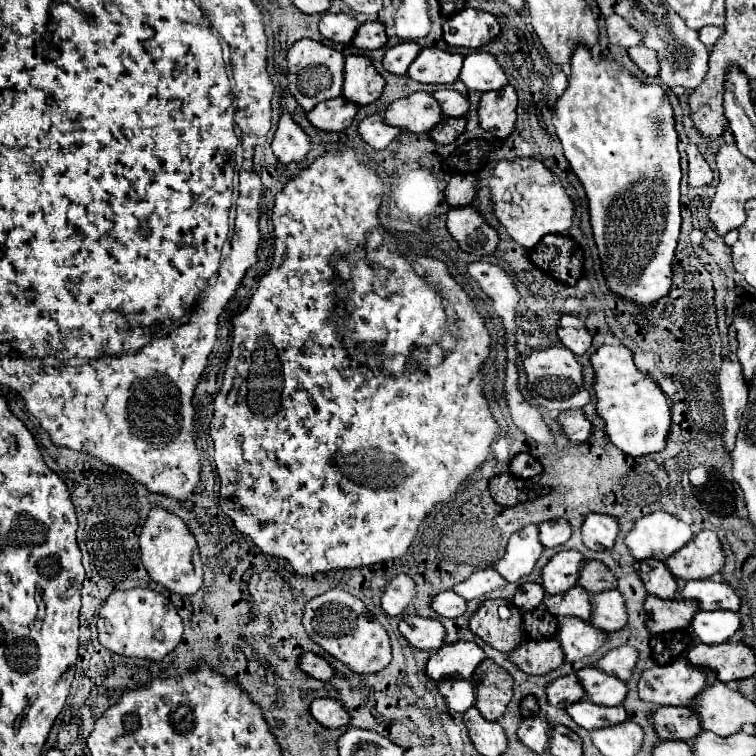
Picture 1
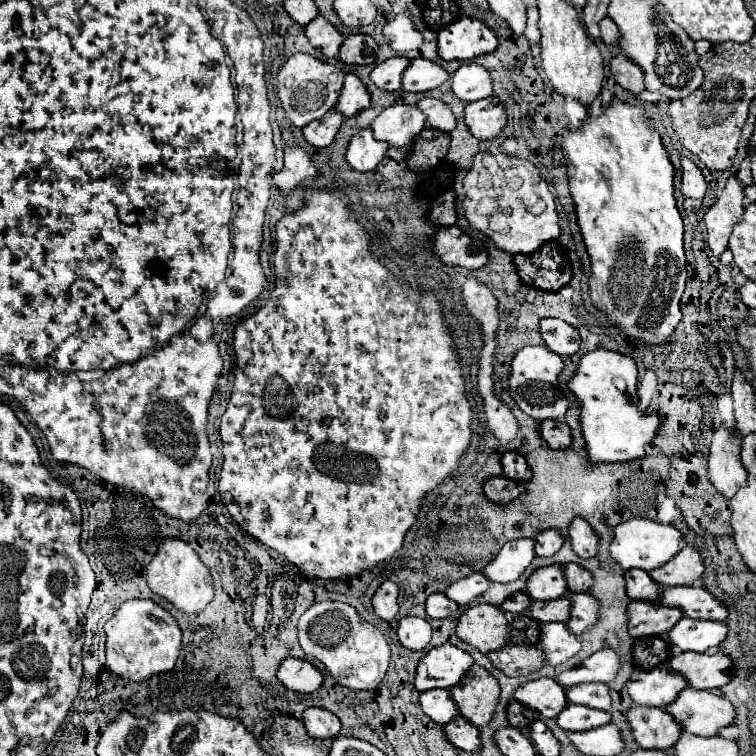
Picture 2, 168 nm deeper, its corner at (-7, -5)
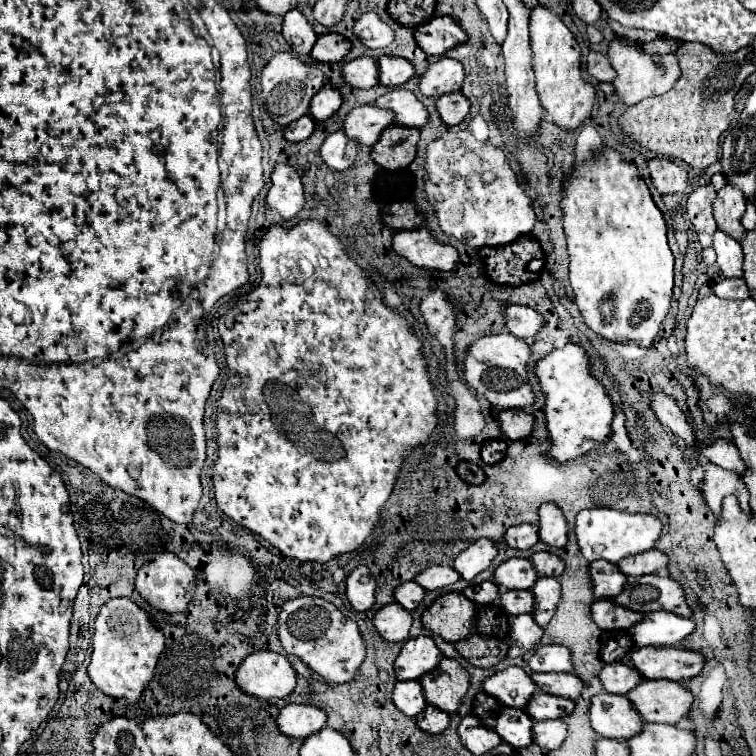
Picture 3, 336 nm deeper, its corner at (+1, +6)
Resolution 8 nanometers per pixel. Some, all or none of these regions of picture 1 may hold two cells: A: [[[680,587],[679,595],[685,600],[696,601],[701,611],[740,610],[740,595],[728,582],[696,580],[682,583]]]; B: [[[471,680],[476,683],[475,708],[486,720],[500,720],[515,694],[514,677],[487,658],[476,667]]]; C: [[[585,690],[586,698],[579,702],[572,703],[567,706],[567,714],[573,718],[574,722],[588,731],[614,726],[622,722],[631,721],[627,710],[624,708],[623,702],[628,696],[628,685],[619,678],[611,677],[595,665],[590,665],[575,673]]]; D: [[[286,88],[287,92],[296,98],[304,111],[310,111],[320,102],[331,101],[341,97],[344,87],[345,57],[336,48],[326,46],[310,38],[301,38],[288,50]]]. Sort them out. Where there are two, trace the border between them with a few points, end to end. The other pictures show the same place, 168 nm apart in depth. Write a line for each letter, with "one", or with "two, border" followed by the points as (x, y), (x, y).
A: one
B: one
C: two, border (586, 698), (602, 705), (622, 705)
D: one

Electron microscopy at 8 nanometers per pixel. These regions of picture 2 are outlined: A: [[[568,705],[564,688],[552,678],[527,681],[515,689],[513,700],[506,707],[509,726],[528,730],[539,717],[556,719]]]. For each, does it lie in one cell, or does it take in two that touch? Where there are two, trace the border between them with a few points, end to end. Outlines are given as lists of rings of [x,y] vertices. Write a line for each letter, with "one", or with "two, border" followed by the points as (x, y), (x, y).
A: two, border (513, 700), (517, 700), (524, 706), (527, 706), (539, 716)

